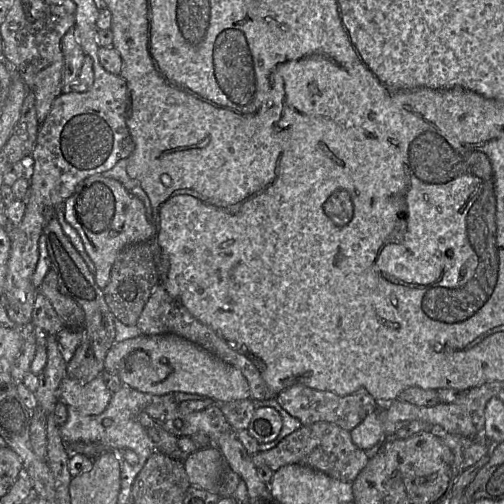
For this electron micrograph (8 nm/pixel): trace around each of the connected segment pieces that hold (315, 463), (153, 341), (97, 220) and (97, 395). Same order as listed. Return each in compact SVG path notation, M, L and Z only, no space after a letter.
M318 422L302 427L285 437L275 448L251 455L256 468L267 466L273 472L288 464L300 464L321 471L340 481L353 483L369 461L366 452L358 448L348 430L340 426Z
M141 334L115 343L105 356L104 371L118 376L123 385L152 395L188 392L222 402L251 396L249 384L240 370L175 334Z
M100 174L84 179L63 206L66 221L79 234L88 256L95 265L94 278L101 289L108 285L113 264L126 246L150 242L154 237L154 225L147 217L142 201L115 179Z
M101 375L89 382L66 377L59 387L59 399L84 416L101 414L111 398L112 392L105 385Z

